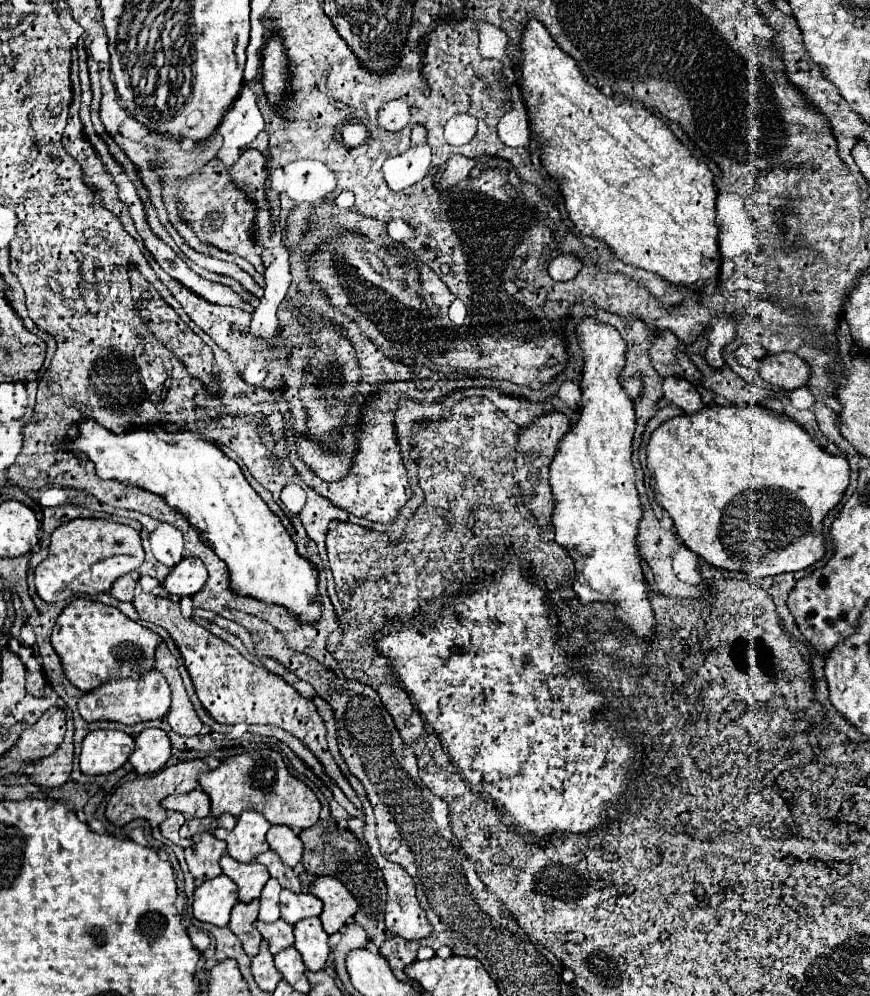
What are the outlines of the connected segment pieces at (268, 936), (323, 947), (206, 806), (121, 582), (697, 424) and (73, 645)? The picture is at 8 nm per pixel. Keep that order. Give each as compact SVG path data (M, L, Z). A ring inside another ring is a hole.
M279 919L275 923L257 921L255 927L263 935L263 939L269 943L269 951L273 955L277 955L281 949L287 949L293 945L293 925L285 923L283 919Z
M309 917L301 923L295 923L295 949L301 953L309 971L323 969L329 957L327 939L329 935L323 931L319 917Z
M193 789L189 793L165 797L165 801L161 801L161 805L169 811L179 811L179 813L185 813L191 817L207 817L211 811L209 795L205 795L203 789Z
M123 575L119 577L113 587L111 587L111 595L119 601L133 601L133 591L135 591L137 581L131 575Z
M713 405L713 407L703 407L691 415L679 415L679 417L667 419L651 433L651 441L647 443L647 469L651 471L655 481L655 501L671 515L683 545L693 553L697 553L699 557L703 557L709 565L715 565L727 571L745 573L749 579L761 579L761 577L779 575L787 571L801 571L813 565L815 561L819 561L825 555L823 533L821 533L823 517L827 515L829 509L833 509L841 501L849 485L849 463L845 457L835 457L823 451L821 445L817 445L815 439L799 423L795 421L791 423L787 417L779 417L769 409L755 407L755 405L747 405L747 407Z
M83 597L73 599L61 611L51 633L51 645L61 657L65 677L83 693L105 685L105 681L141 677L149 669L155 669L153 653L161 641L155 631L131 621L119 609Z

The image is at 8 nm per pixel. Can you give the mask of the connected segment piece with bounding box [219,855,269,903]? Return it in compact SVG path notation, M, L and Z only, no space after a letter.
M223 855L219 863L221 863L223 873L237 883L239 901L249 903L259 897L259 893L263 891L267 879L269 879L269 871L261 863L257 863L257 861L239 863L231 855Z

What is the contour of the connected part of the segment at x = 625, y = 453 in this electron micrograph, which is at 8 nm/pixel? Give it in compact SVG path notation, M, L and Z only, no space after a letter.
M583 317L577 325L577 339L583 355L581 373L581 405L579 419L571 423L567 433L557 443L557 453L549 465L549 483L553 493L553 515L555 541L569 549L577 567L577 581L573 589L581 603L591 601L615 601L617 619L627 625L637 637L651 637L655 619L647 599L645 575L641 569L641 557L637 551L637 525L641 521L641 503L635 489L635 469L631 465L631 441L635 431L635 411L633 401L627 397L619 383L619 373L625 365L625 341L615 331L615 327L601 323L595 317Z

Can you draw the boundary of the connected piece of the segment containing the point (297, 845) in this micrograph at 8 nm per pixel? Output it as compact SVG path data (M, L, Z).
M273 825L267 831L267 843L281 857L281 861L285 865L295 867L299 863L301 853L303 853L303 843L299 841L299 837L295 835L295 831L291 827Z

